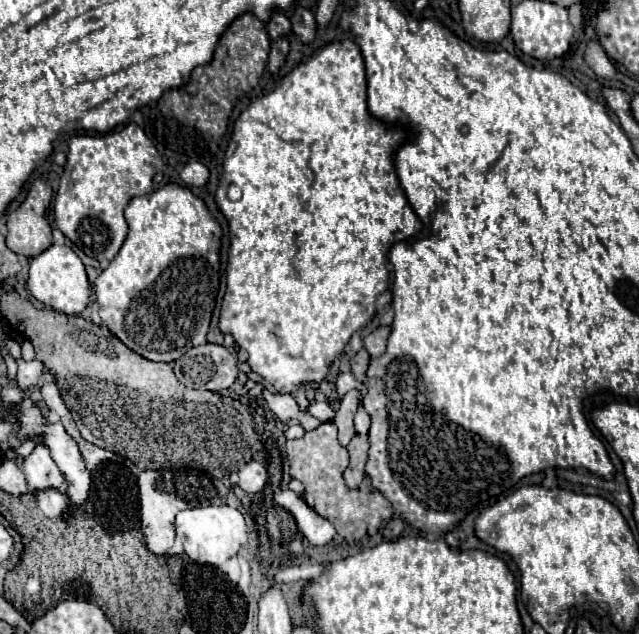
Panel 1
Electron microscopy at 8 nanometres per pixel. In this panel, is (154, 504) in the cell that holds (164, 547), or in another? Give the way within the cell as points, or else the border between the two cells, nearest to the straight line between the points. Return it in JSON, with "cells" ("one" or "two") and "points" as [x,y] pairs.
{"cells":"one","points":[[156,526]]}

